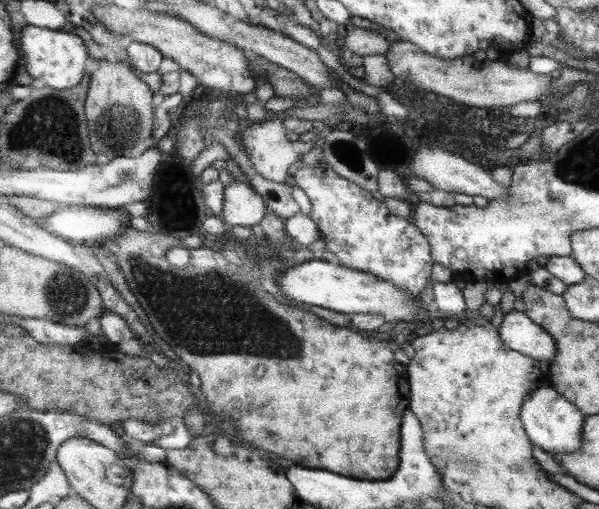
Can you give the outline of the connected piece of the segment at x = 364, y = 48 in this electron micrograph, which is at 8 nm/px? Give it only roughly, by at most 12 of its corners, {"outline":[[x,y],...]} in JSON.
{"outline":[[357,26],[345,34],[345,49],[361,57],[387,55],[383,34]]}

